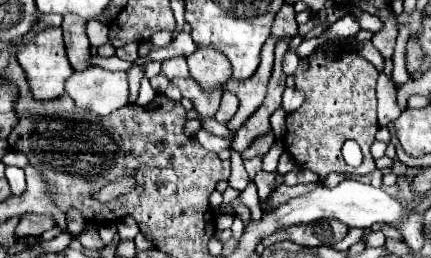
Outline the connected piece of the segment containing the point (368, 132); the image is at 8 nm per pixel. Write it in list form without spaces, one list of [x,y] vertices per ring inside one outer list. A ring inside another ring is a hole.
[[[340,49],[336,59],[326,59],[318,53],[310,53],[308,57],[300,59],[300,65],[294,73],[294,81],[296,81],[296,89],[300,89],[304,93],[304,103],[286,115],[286,135],[284,135],[284,145],[286,151],[292,155],[292,159],[298,163],[298,167],[316,171],[320,175],[320,179],[324,179],[328,173],[338,171],[338,173],[348,173],[348,175],[366,175],[372,173],[376,169],[374,159],[370,155],[370,145],[374,143],[374,135],[378,131],[378,121],[376,121],[376,79],[378,79],[378,71],[376,67],[366,61],[358,51],[352,49]],[[354,139],[364,155],[364,161],[358,169],[348,167],[342,159],[342,145],[344,141]]]

